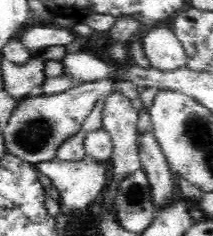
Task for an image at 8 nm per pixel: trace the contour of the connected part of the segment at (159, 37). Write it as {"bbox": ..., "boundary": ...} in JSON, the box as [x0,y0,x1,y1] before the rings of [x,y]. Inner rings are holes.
{"bbox":[142,24,187,71],"boundary":[[[158,24],[148,31],[142,42],[151,66],[162,71],[185,67],[187,53],[181,41],[165,24]]]}

